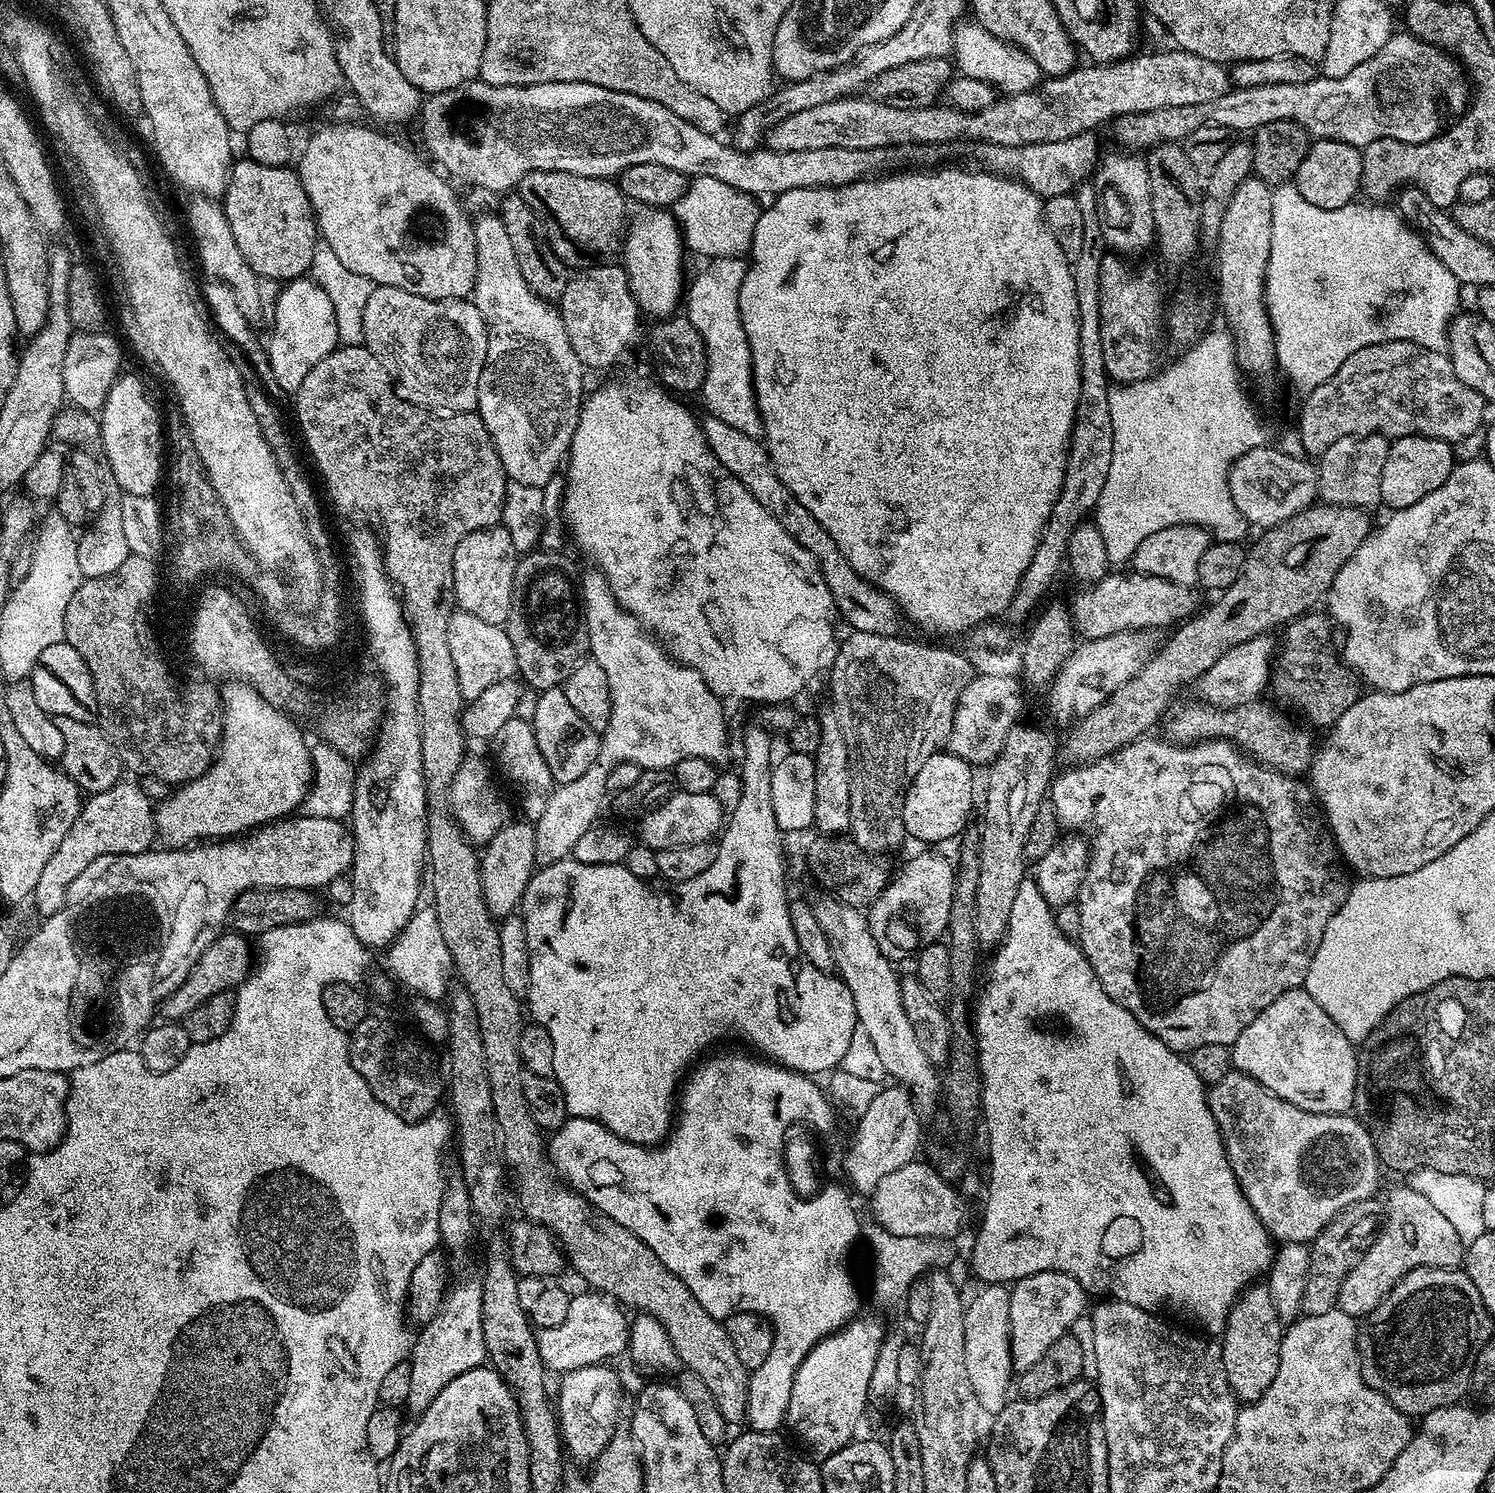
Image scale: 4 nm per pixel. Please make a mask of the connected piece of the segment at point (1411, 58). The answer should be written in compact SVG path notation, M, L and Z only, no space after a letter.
M1400 30L1392 35L1374 54L1374 58L1366 58L1362 66L1354 66L1346 78L1326 78L1321 75L1310 82L1297 84L1275 84L1274 86L1250 86L1249 88L1233 87L1222 98L1214 98L1210 102L1202 102L1198 106L1182 106L1181 108L1163 108L1153 112L1135 112L1129 116L1119 117L1120 140L1125 149L1147 150L1154 144L1180 142L1194 130L1202 126L1218 126L1227 128L1229 133L1245 132L1251 134L1266 122L1298 122L1300 128L1308 131L1309 137L1322 140L1337 140L1363 150L1370 142L1382 138L1394 138L1407 144L1421 144L1430 138L1440 135L1449 118L1463 114L1470 103L1470 84L1466 73L1459 63L1444 49L1418 39L1417 36Z

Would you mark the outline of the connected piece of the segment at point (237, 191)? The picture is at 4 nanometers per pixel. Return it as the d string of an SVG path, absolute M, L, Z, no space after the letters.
M247 158L237 159L228 173L222 207L234 233L234 242L242 250L242 258L246 258L257 276L265 281L287 282L301 279L311 269L318 229L299 171L288 166L262 166Z

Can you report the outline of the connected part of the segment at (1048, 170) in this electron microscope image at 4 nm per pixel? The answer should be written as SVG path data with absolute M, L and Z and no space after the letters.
M1095 131L1080 132L1064 140L1027 144L1026 146L998 146L987 142L971 145L972 156L983 171L994 176L1007 176L1028 187L1029 193L1040 198L1066 196L1075 193L1095 173L1098 167Z

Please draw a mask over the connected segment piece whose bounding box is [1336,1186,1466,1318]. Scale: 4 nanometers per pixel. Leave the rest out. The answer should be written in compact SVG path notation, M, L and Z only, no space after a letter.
M1411 1186L1392 1188L1388 1192L1388 1217L1383 1217L1378 1231L1367 1248L1359 1253L1352 1269L1342 1277L1336 1307L1357 1318L1366 1318L1397 1291L1403 1276L1413 1275L1416 1268L1459 1269L1464 1263L1466 1245L1458 1238L1454 1226L1436 1207Z

